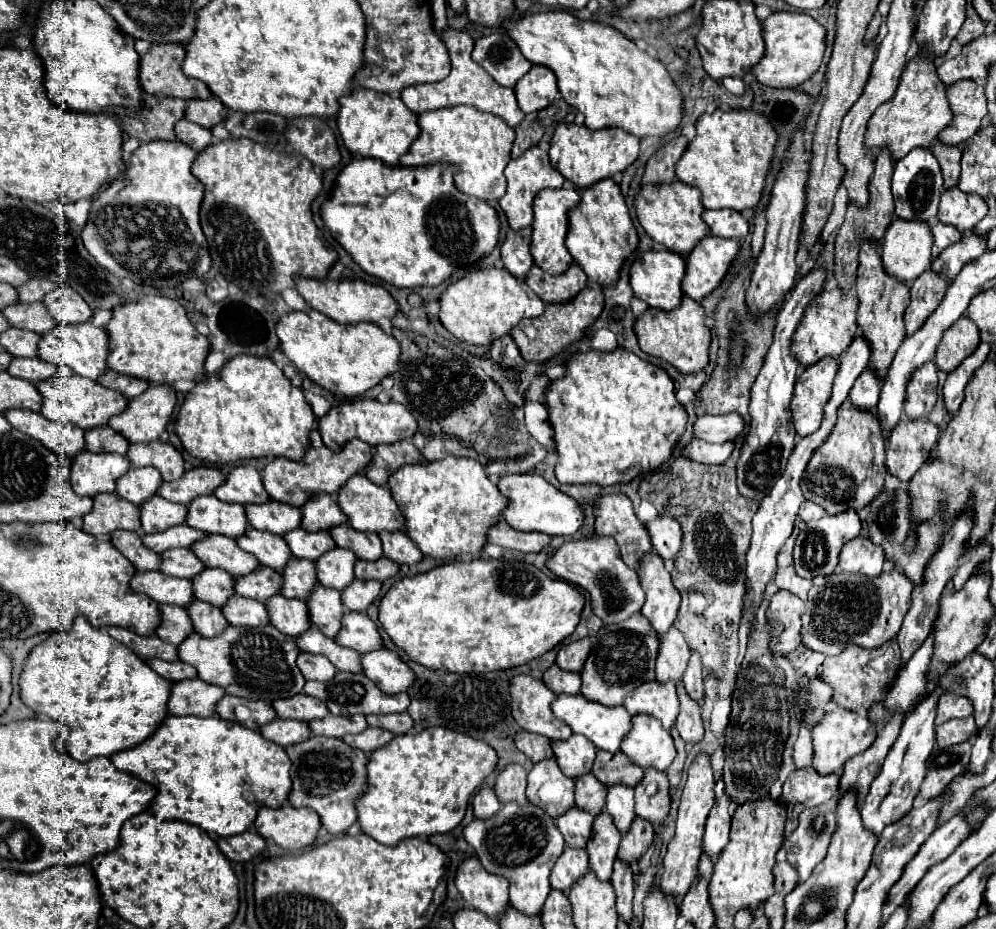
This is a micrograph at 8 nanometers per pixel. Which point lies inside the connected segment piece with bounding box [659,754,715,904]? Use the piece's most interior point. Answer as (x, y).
(680, 864)

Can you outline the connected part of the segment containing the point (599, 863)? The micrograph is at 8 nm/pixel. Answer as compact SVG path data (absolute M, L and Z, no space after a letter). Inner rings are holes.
M601 812L593 822L593 834L587 844L589 868L597 874L599 880L605 882L611 880L619 842L621 842L621 832L613 826L611 816L607 812Z

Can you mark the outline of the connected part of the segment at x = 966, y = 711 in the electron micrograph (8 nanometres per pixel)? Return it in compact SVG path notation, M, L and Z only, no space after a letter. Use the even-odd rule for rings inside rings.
M943 694L937 700L937 718L935 718L935 726L945 724L951 718L967 718L973 714L973 706L971 700L965 696L957 696L957 694Z

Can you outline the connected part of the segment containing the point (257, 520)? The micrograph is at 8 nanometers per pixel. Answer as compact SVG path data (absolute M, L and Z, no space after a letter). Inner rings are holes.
M271 500L269 504L249 504L245 510L249 524L263 532L285 536L287 532L301 528L301 510L289 504Z

